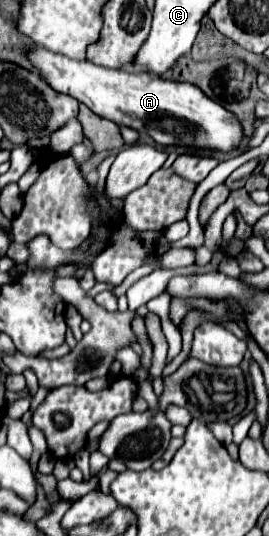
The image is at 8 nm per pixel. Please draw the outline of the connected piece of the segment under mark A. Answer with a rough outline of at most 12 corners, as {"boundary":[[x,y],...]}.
{"boundary":[[27,51],[35,73],[159,145],[231,151],[233,113],[191,83]]}

